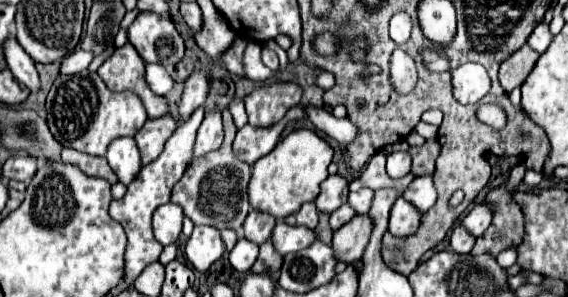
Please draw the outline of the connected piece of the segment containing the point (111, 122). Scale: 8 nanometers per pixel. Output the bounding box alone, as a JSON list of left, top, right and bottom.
[47,71,145,157]

